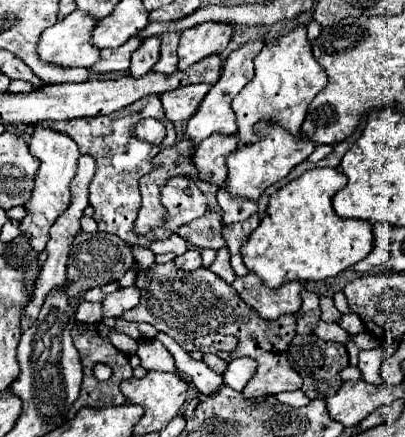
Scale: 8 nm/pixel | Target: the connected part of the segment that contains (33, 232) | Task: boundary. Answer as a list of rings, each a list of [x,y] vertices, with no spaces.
[[[35,128],[31,144],[29,144],[31,154],[39,160],[39,168],[37,168],[37,178],[35,178],[35,188],[33,194],[29,198],[29,202],[25,202],[25,218],[19,220],[19,230],[21,234],[29,240],[31,248],[35,250],[35,254],[41,254],[45,250],[45,244],[49,242],[49,230],[51,226],[57,222],[57,218],[69,208],[71,204],[71,190],[69,184],[77,174],[77,158],[79,158],[79,148],[77,144],[59,132],[53,130],[45,130],[45,128]]]

